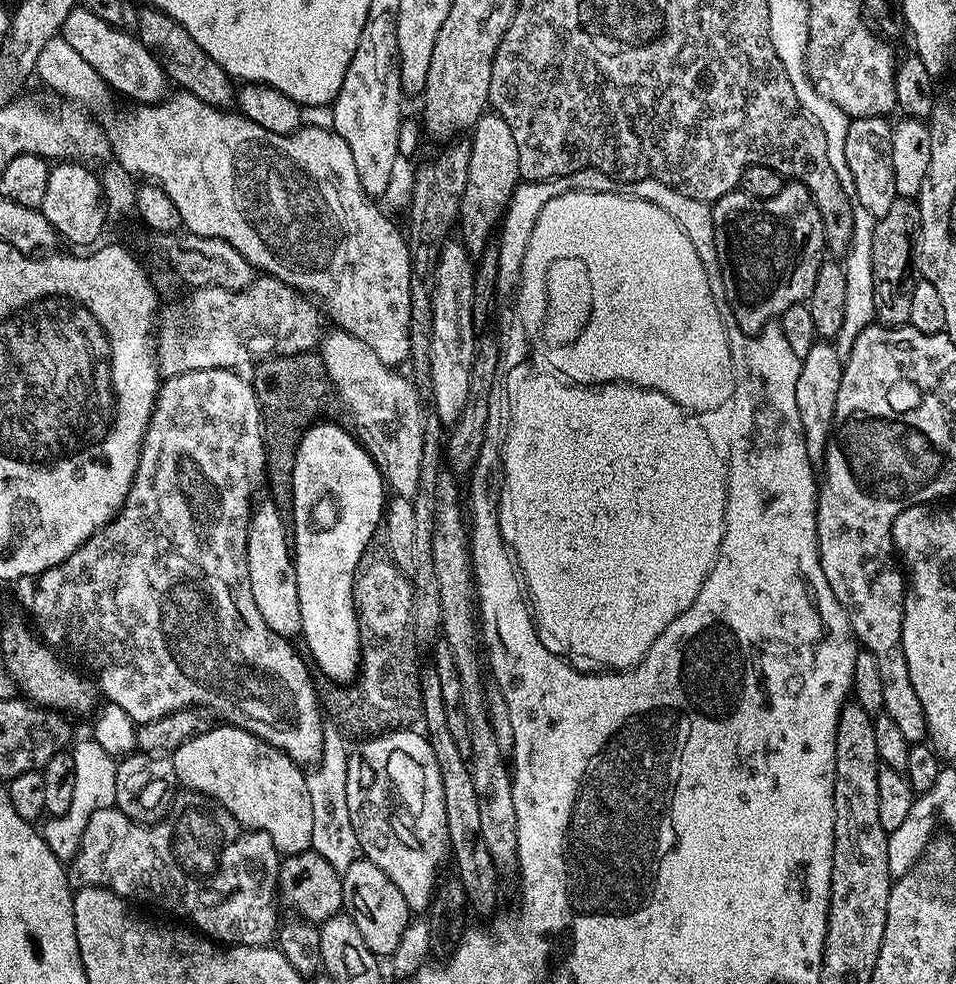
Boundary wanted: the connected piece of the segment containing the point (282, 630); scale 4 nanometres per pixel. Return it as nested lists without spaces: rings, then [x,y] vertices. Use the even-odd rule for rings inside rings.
[[[264,500],[255,505],[248,521],[248,545],[246,546],[246,558],[248,559],[248,577],[250,578],[250,594],[254,594],[254,603],[258,611],[262,613],[262,619],[274,634],[289,638],[299,637],[302,633],[302,606],[298,606],[298,582],[296,581],[296,565],[294,552],[290,547],[290,532],[286,527],[286,520],[280,517],[280,512]]]

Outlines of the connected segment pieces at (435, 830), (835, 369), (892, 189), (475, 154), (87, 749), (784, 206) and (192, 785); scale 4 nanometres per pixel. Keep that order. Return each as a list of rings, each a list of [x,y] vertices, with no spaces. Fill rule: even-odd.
[[[393,730],[383,734],[373,734],[361,739],[360,744],[348,753],[346,766],[347,809],[353,822],[354,833],[361,843],[363,855],[406,898],[406,906],[413,913],[420,914],[429,907],[433,892],[441,879],[440,863],[450,856],[448,847],[448,826],[446,824],[446,802],[442,798],[442,774],[438,774],[438,758],[430,746],[427,735],[417,730]]]
[[[817,342],[802,357],[798,370],[798,386],[792,387],[792,396],[798,401],[800,431],[806,442],[806,454],[809,465],[820,466],[824,463],[824,451],[828,437],[832,434],[834,402],[838,402],[838,386],[842,386],[844,360],[836,353],[835,343]]]
[[[858,116],[849,119],[846,130],[846,162],[843,167],[848,171],[847,179],[850,181],[851,191],[854,193],[854,200],[860,204],[865,213],[875,218],[882,217],[890,206],[898,199],[896,187],[894,186],[894,162],[892,161],[892,130],[889,121],[882,116]]]
[[[491,110],[485,111],[471,128],[470,141],[472,149],[469,174],[460,202],[458,240],[464,245],[469,256],[479,258],[493,243],[506,206],[514,194],[516,185],[521,183],[522,177],[518,166],[518,146],[514,142],[514,134],[510,131],[506,118]]]
[[[94,739],[78,740],[70,748],[74,758],[74,798],[70,801],[70,810],[66,810],[66,814],[49,819],[49,824],[42,828],[46,846],[50,846],[52,853],[61,862],[70,862],[76,856],[78,846],[82,842],[82,830],[86,830],[86,822],[90,822],[90,814],[94,814],[94,810],[111,808],[116,802],[114,782],[117,761],[112,760],[113,753],[102,750],[102,746],[98,746]]]
[[[785,183],[774,198],[753,200],[745,192],[733,190],[711,205],[714,222],[714,242],[717,244],[717,260],[720,263],[719,283],[726,292],[727,311],[732,311],[731,319],[747,336],[755,336],[763,328],[769,327],[790,306],[803,304],[814,290],[814,278],[826,259],[824,223],[812,191],[802,183]]]
[[[212,726],[207,732],[200,732],[194,738],[190,738],[182,746],[178,746],[178,750],[171,753],[170,758],[174,762],[174,770],[176,771],[176,779],[185,789],[193,792],[201,792],[218,801],[223,808],[230,810],[230,814],[235,820],[243,826],[254,832],[264,832],[274,842],[277,852],[293,856],[299,852],[307,852],[311,849],[311,834],[313,833],[313,811],[310,806],[310,795],[307,790],[307,775],[305,769],[301,765],[294,763],[282,750],[278,750],[274,746],[270,746],[262,738],[258,738],[254,734],[250,734],[241,728],[233,728],[231,726]]]

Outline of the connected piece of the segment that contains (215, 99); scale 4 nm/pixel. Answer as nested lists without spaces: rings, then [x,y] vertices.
[[[145,6],[140,12],[138,32],[140,40],[164,67],[164,73],[177,89],[194,94],[194,98],[202,98],[202,102],[221,110],[231,109],[237,103],[238,92],[232,77],[225,74],[222,66],[218,66],[218,62],[214,62],[214,58],[210,58],[210,54],[206,54],[206,50],[202,50],[202,46],[198,46],[190,34],[186,34],[182,25],[174,22],[174,18]]]

